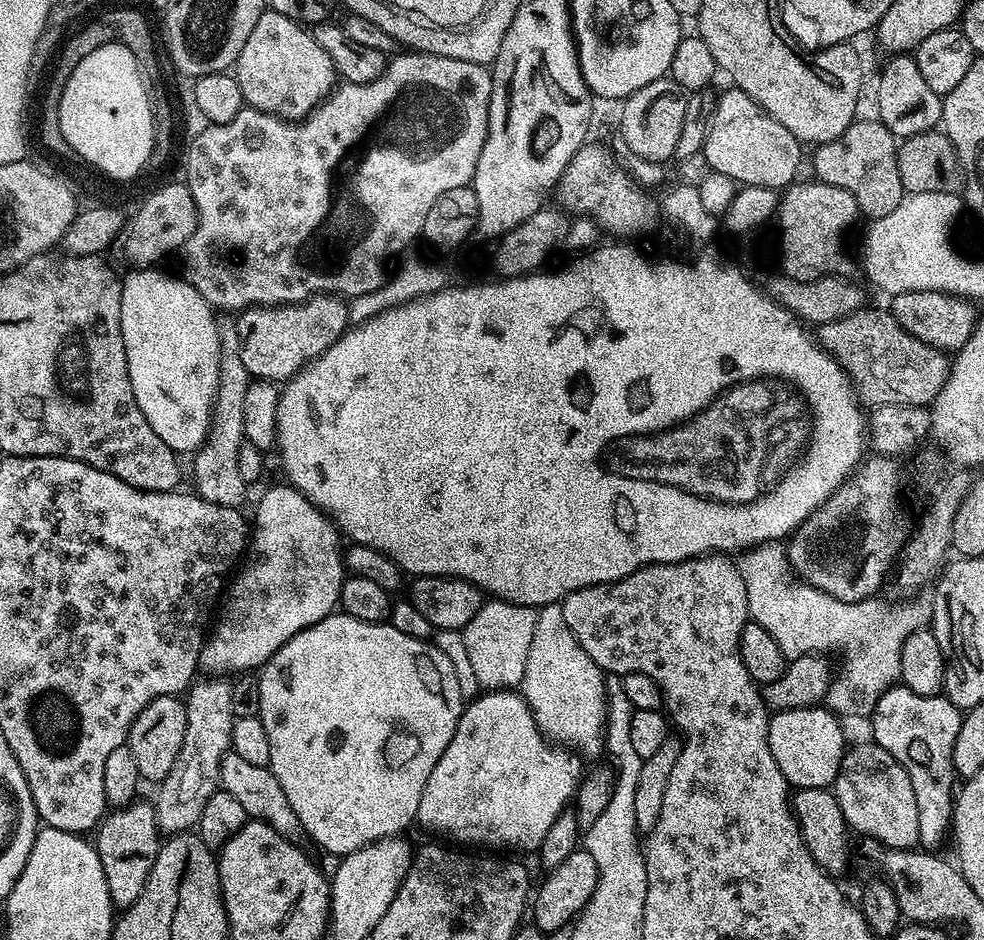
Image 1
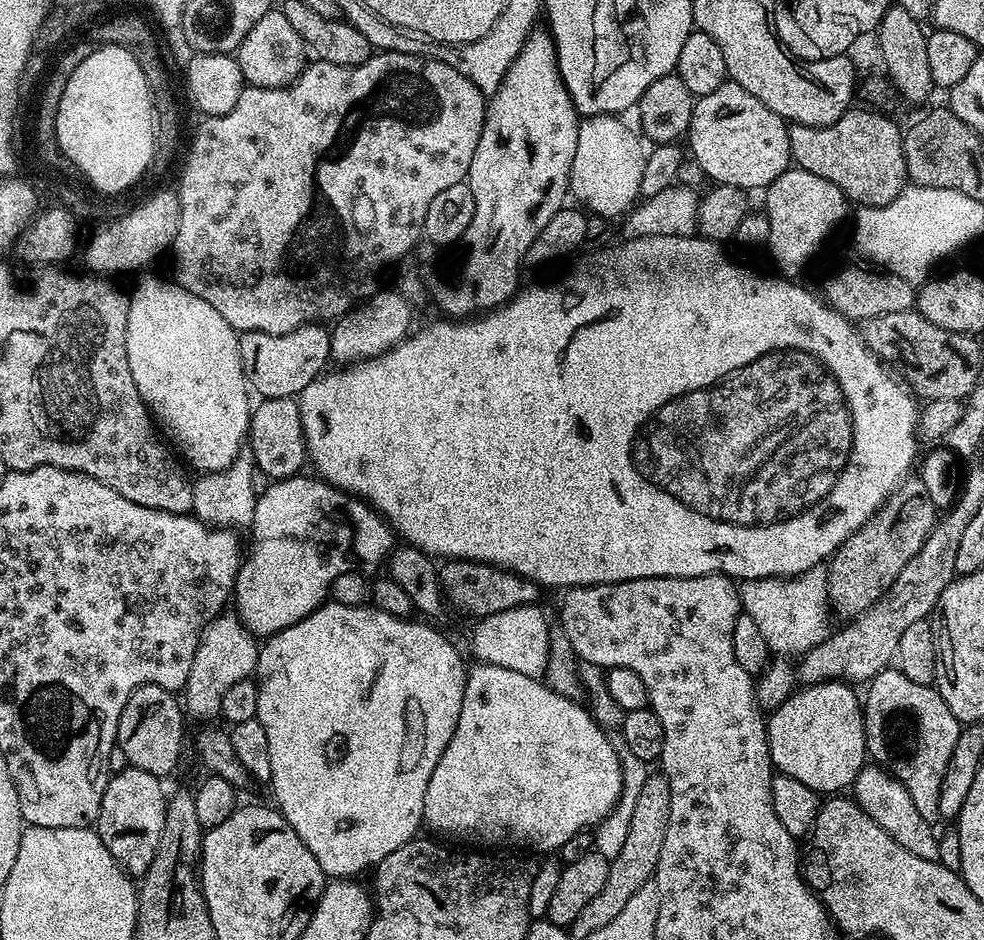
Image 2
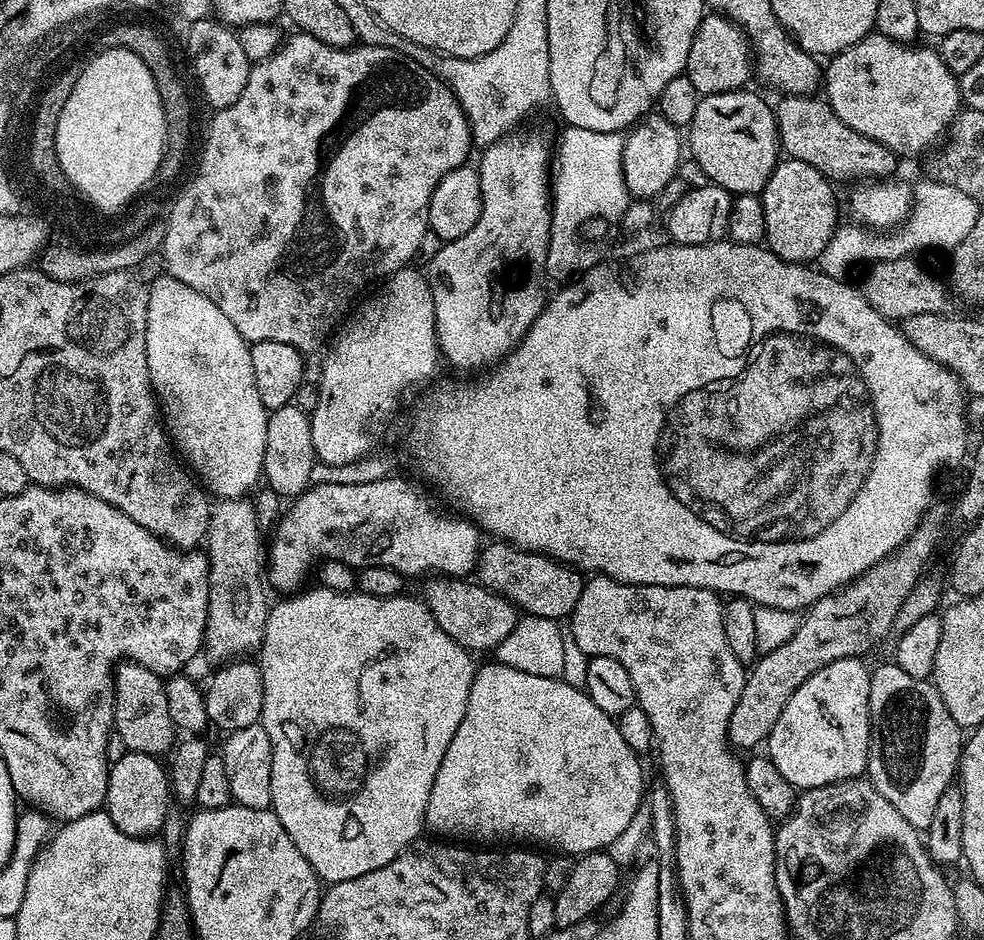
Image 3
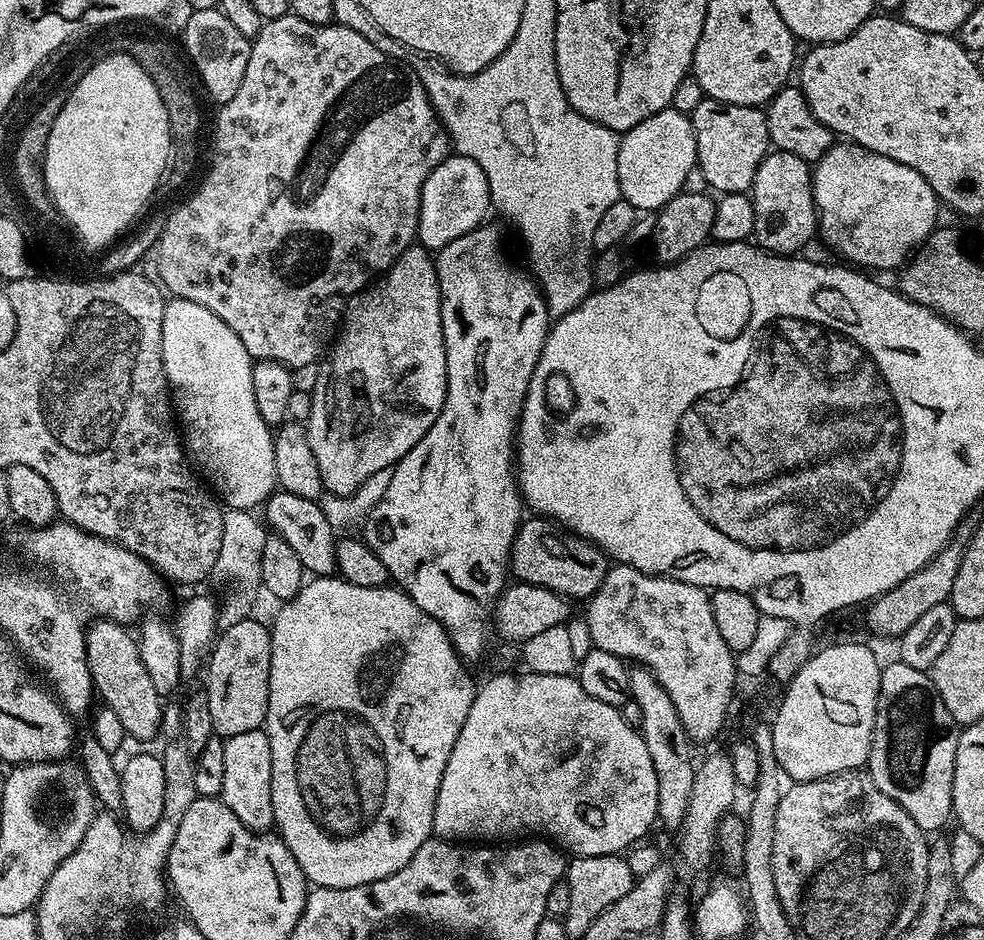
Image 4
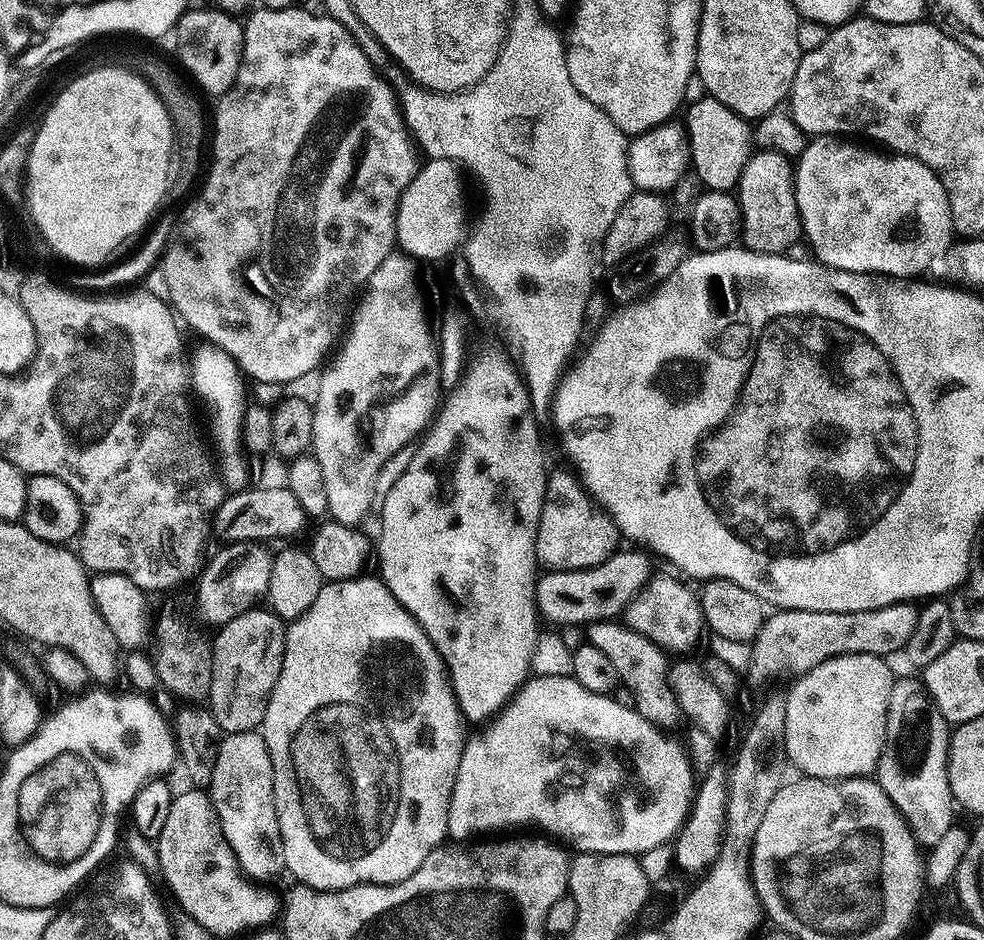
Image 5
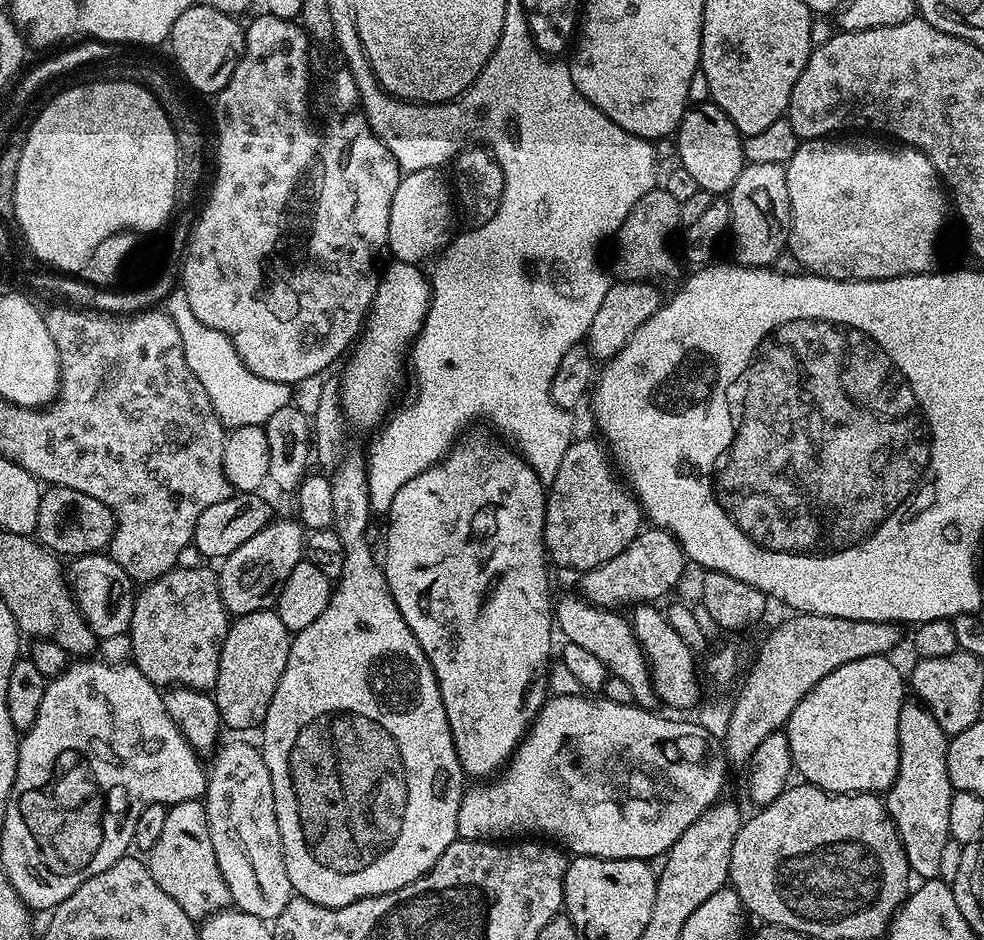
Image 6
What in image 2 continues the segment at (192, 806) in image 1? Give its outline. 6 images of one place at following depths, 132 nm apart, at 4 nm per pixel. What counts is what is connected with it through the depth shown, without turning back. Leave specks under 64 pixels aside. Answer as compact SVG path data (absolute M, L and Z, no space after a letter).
M221 614L208 621L204 634L194 650L194 663L190 665L190 678L182 689L182 704L189 717L197 716L204 722L212 722L220 716L222 698L230 686L249 679L256 671L256 659L260 653L258 640L241 622L239 615Z

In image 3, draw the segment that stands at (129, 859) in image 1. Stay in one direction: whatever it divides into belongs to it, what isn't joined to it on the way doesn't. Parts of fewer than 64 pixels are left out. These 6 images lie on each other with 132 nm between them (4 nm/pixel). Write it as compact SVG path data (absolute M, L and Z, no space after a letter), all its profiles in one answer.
M125 751L111 761L108 770L108 789L104 795L104 804L108 817L122 830L122 834L130 834L141 838L152 838L164 824L168 816L168 800L170 801L170 785L165 765L150 754Z

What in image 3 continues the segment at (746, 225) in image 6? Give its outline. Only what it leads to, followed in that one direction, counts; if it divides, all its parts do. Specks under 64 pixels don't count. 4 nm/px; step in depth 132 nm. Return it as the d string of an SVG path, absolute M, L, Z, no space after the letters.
M784 158L770 174L762 193L766 210L766 246L788 264L808 264L826 250L826 242L835 234L836 192L833 181L806 162Z

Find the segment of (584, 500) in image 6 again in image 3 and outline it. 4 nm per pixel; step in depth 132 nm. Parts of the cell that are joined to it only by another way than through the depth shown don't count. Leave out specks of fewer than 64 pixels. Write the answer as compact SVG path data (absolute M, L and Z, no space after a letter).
M488 543L483 545L474 569L475 579L483 588L504 596L521 613L530 616L541 616L557 622L571 617L584 589L585 577L577 569L570 564L563 564L561 560L554 560L543 552L527 552L517 544Z

